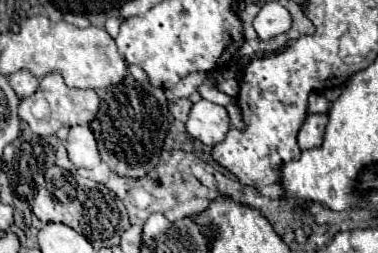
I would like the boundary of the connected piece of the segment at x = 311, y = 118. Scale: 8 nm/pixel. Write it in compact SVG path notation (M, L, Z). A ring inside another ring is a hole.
M308 114L304 126L300 128L300 134L298 134L300 148L302 150L318 148L320 142L324 140L326 124L328 124L328 116L326 114Z

